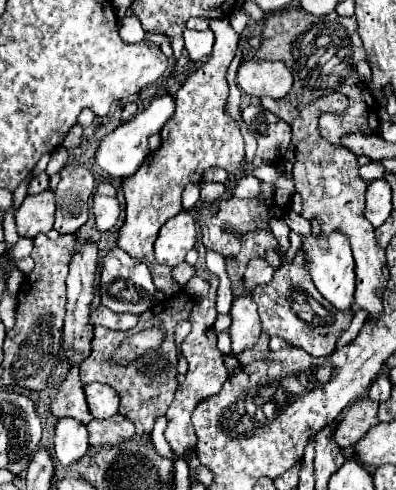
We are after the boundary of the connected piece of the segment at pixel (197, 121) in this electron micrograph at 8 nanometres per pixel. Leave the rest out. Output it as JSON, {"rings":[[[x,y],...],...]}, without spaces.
{"rings":[[[230,18],[210,20],[210,30],[216,36],[212,56],[202,68],[188,76],[184,86],[174,94],[176,114],[160,130],[162,146],[156,152],[148,154],[148,160],[144,160],[134,176],[122,180],[126,198],[126,222],[120,228],[118,246],[130,256],[146,262],[152,272],[154,284],[168,298],[182,292],[182,286],[174,280],[170,266],[158,264],[154,260],[154,240],[160,228],[184,210],[182,190],[186,188],[186,184],[200,184],[202,172],[212,166],[224,168],[230,176],[234,176],[244,160],[244,138],[240,126],[224,114],[224,106],[228,100],[226,72],[236,54],[238,34],[230,26]]]}

